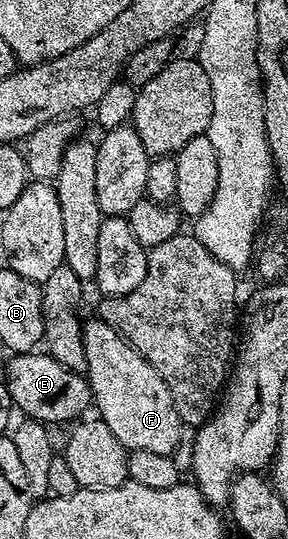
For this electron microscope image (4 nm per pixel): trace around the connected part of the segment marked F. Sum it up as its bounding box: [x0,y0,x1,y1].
[83,317,183,455]

